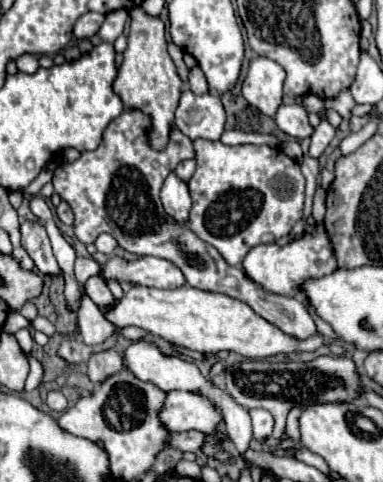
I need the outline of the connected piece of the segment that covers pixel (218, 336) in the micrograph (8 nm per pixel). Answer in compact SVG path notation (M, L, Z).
M134 285L120 301L116 301L114 309L106 313L106 319L118 327L136 325L154 335L164 337L166 341L200 351L200 353L218 353L222 349L236 351L246 359L266 359L278 353L300 353L300 351L316 351L324 345L322 335L308 337L298 341L286 333L282 333L276 325L268 323L260 317L250 305L228 297L224 293L200 291L194 287L178 287L178 289L154 289Z

